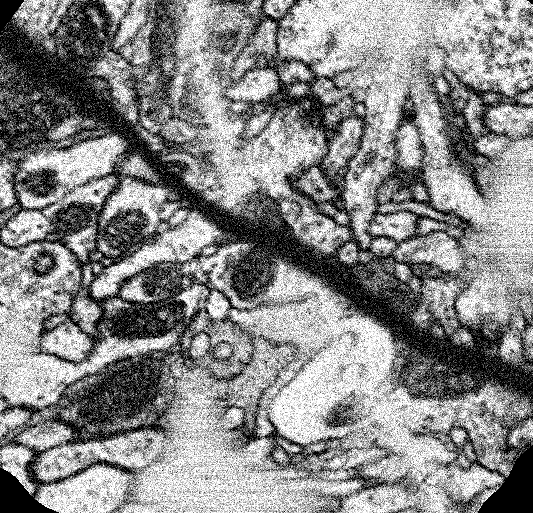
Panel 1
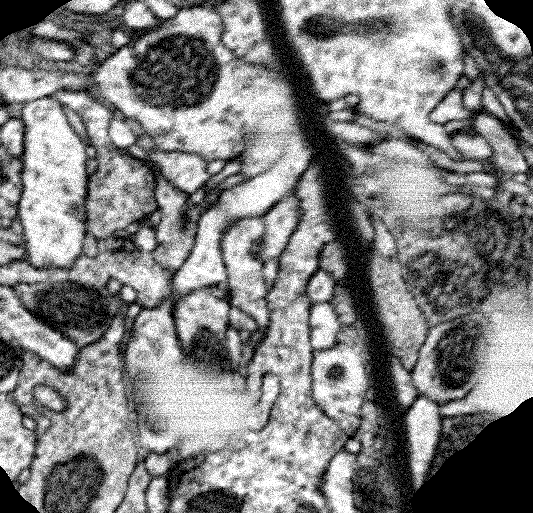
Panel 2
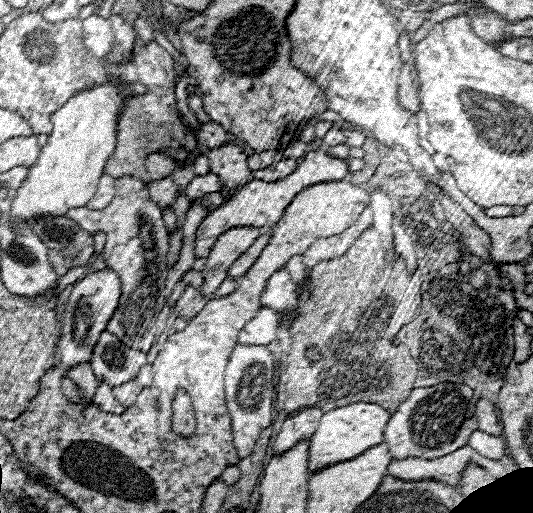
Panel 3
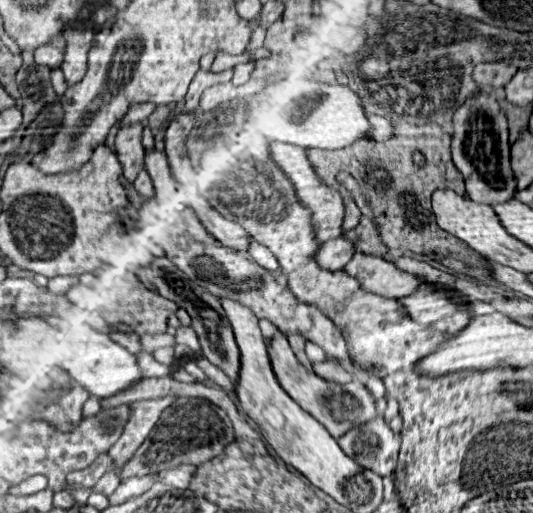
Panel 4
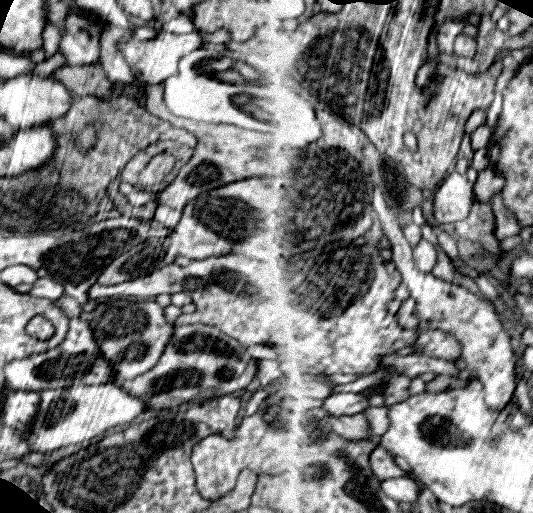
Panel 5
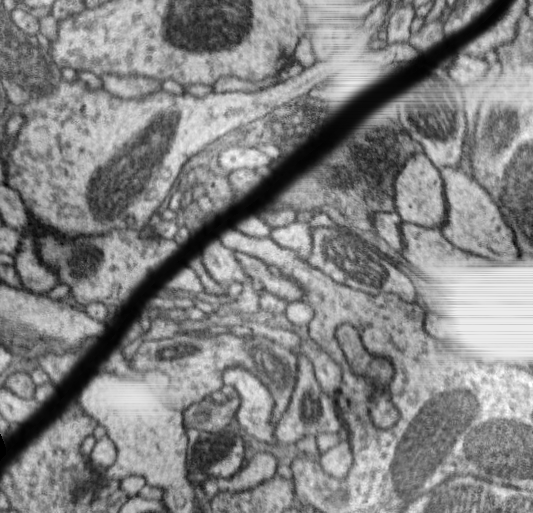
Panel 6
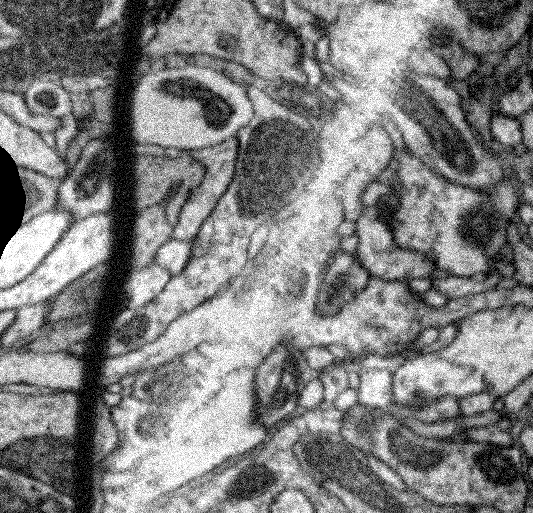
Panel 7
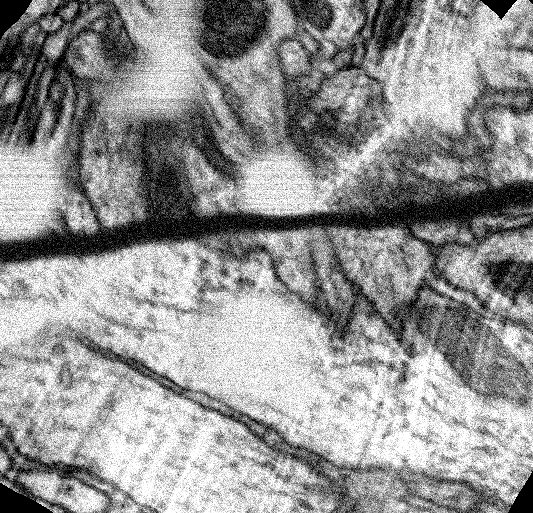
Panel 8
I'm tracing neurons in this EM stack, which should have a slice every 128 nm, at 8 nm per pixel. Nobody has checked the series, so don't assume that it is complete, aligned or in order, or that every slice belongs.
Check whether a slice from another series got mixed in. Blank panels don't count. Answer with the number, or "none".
8

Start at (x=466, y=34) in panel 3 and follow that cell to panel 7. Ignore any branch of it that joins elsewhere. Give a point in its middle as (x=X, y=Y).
(x=371, y=41)

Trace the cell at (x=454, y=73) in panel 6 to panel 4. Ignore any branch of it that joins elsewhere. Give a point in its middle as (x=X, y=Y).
(x=526, y=87)

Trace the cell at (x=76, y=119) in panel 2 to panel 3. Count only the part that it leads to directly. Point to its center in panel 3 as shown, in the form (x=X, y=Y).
(x=145, y=33)

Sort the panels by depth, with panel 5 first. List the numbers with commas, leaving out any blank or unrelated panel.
5, 1, 7, 4, 2, 3, 6

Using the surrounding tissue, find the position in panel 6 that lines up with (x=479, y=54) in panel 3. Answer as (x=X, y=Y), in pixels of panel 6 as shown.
(x=111, y=18)

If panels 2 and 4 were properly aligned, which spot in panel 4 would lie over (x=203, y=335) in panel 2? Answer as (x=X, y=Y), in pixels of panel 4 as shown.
(x=300, y=385)

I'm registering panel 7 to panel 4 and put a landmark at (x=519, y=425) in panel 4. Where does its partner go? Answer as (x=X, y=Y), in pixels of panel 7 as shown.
(x=39, y=435)

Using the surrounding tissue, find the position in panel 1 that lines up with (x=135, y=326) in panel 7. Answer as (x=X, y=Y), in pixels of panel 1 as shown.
(x=164, y=282)

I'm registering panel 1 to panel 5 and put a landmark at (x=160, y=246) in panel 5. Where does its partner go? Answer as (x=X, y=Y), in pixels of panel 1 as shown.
(x=187, y=282)

